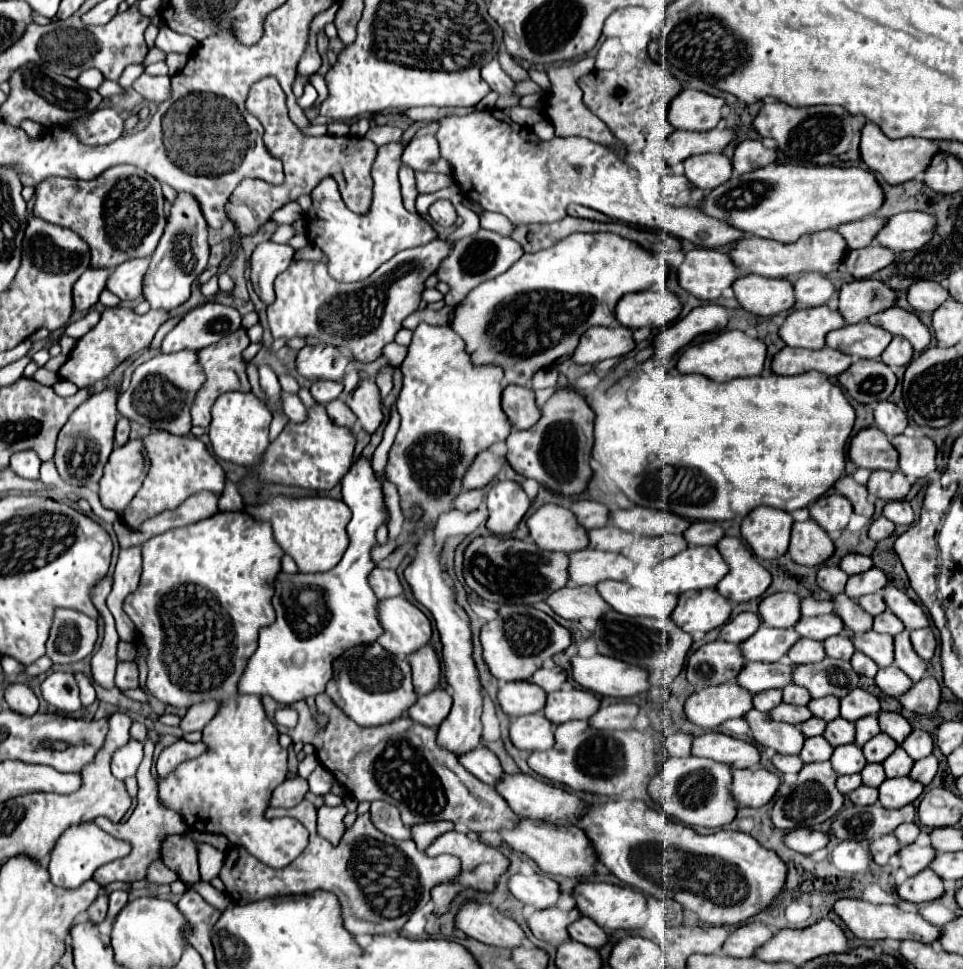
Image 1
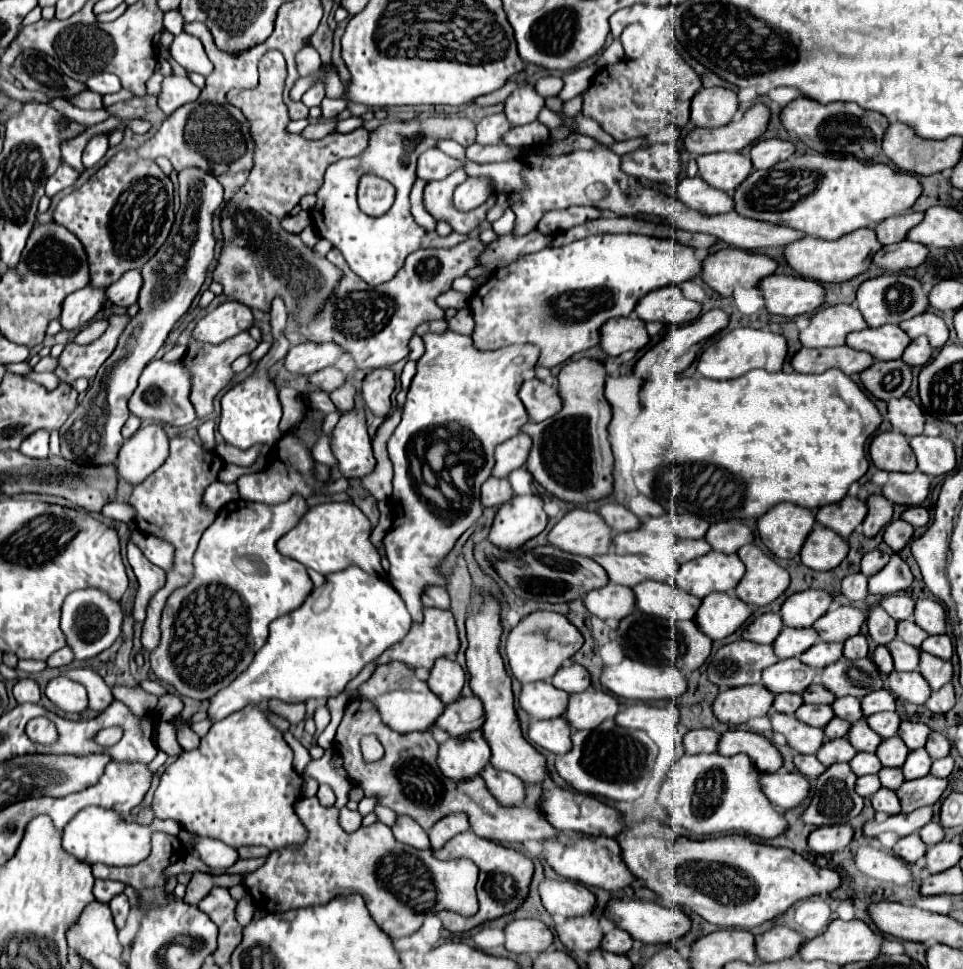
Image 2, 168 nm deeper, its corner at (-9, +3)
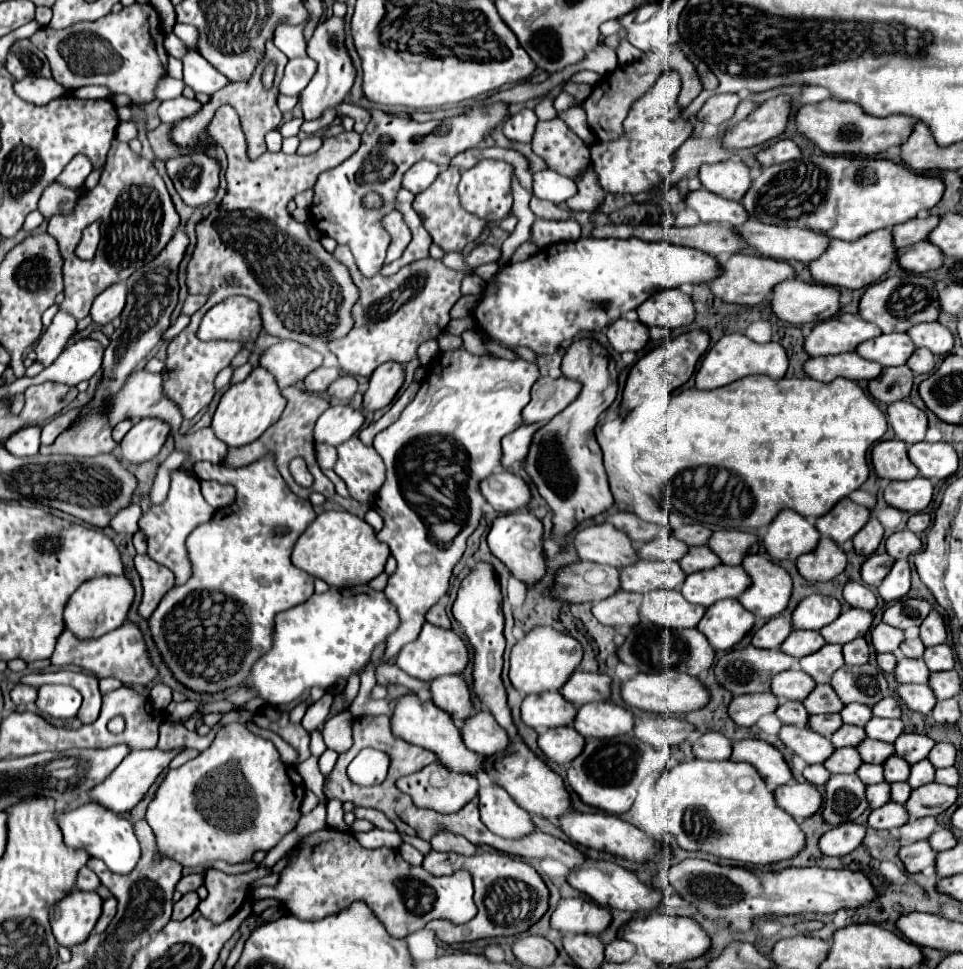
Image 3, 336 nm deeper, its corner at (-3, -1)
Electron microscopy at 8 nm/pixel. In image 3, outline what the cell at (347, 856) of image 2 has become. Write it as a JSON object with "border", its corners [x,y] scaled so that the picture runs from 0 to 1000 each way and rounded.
{"border":[[[335,854],[319,865],[315,865],[306,877],[300,879],[302,888],[298,896],[292,900],[292,908],[288,914],[269,914],[263,918],[263,929],[273,929],[273,927],[286,927],[296,933],[296,937],[313,947],[313,949],[333,949],[340,947],[342,943],[354,941],[364,935],[364,931],[377,929],[387,943],[400,954],[402,962],[408,968],[421,968],[437,958],[441,958],[443,951],[454,949],[454,947],[466,947],[472,954],[483,954],[487,951],[493,943],[495,937],[491,933],[491,910],[489,904],[483,898],[477,898],[468,904],[450,904],[443,902],[439,894],[427,894],[416,885],[416,881],[408,875],[391,875],[391,877],[381,877],[377,875],[364,859],[352,859],[344,854]]]}

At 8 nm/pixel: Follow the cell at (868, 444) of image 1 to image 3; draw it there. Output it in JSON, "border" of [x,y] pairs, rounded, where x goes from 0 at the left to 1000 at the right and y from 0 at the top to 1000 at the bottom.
{"border":[[[936,454],[909,458],[904,464],[904,477],[911,491],[921,495],[946,495],[954,489],[954,485],[942,473],[942,460]]]}

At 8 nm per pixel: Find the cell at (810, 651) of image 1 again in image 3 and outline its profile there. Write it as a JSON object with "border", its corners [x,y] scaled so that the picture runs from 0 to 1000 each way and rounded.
{"border":[[[857,665],[846,675],[832,679],[832,691],[838,693],[848,706],[859,706],[861,700],[873,687],[877,687],[877,683],[875,683],[875,675],[873,675],[873,667],[869,667],[869,665]]]}

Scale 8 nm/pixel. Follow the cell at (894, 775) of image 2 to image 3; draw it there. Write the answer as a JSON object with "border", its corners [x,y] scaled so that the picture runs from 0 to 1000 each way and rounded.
{"border":[[[931,807],[931,809],[925,809],[925,826],[927,828],[934,828],[934,830],[940,830],[942,824],[946,819],[946,811],[942,807]]]}

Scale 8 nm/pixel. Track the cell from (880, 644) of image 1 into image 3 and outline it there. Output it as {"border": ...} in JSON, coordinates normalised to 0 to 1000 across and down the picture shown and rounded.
{"border":[[[934,677],[931,681],[931,689],[929,689],[929,700],[934,706],[963,706],[965,704],[965,689],[961,687],[961,683],[954,681],[946,681],[940,677]]]}

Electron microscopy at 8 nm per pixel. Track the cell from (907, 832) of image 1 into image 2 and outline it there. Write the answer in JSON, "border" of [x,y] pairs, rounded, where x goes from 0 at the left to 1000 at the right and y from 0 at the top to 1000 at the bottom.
{"border":[[[965,848],[963,852],[958,852],[958,857],[954,857],[954,863],[956,867],[963,871],[963,873],[969,873],[973,869],[979,867],[979,852],[977,850],[971,850],[971,848]]]}

